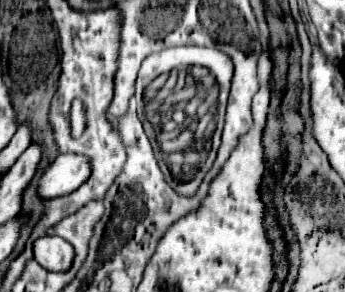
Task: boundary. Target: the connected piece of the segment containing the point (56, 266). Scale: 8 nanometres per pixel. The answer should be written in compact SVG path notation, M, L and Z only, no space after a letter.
M42 236L34 240L32 250L34 250L34 260L52 272L68 270L74 258L74 248L58 236Z

